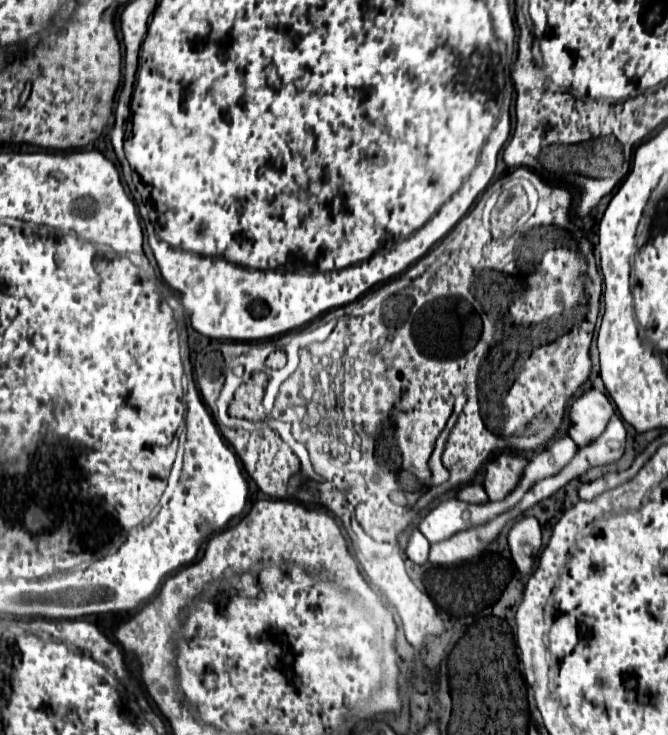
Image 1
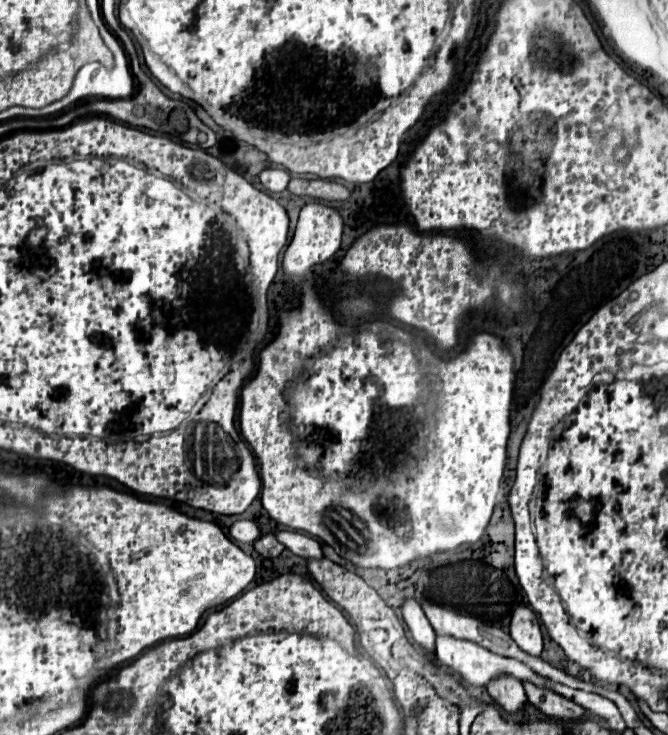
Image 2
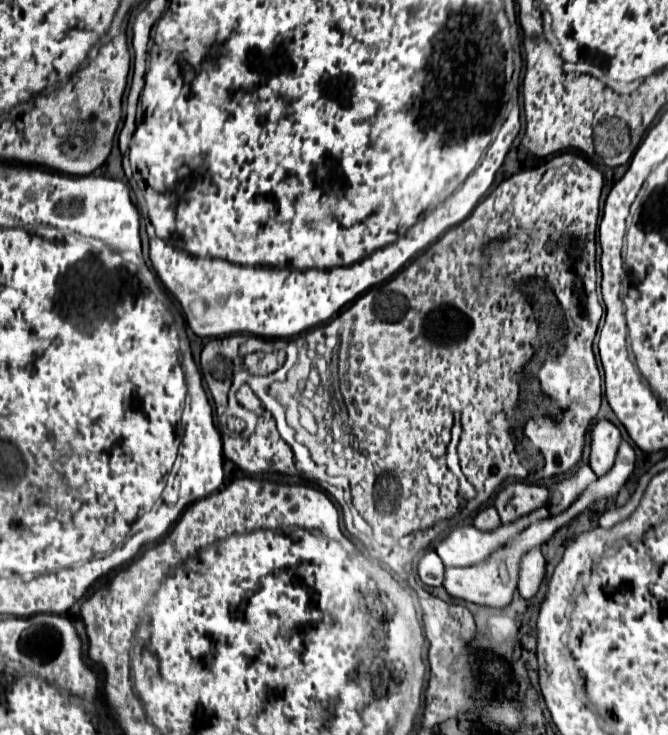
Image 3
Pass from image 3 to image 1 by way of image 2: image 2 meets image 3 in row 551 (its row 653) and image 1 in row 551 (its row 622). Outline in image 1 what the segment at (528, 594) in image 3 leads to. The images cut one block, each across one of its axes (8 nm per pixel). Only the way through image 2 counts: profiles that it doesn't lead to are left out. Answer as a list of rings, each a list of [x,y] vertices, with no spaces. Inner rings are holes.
[[[524,516],[520,522],[516,522],[508,532],[508,544],[520,576],[532,574],[534,562],[542,548],[538,520],[534,516]]]

